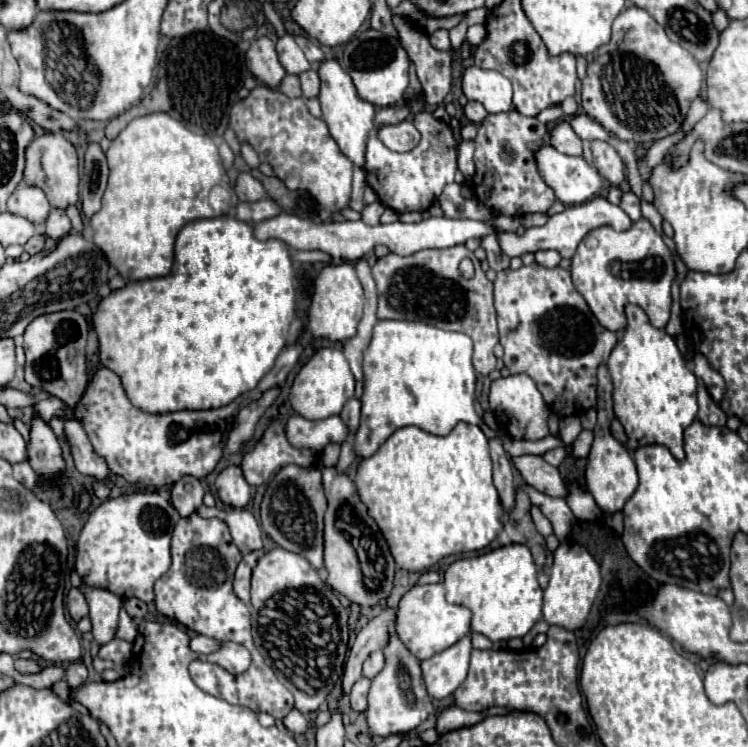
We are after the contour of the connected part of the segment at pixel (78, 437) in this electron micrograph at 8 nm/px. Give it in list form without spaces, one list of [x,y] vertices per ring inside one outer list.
[[[68,419],[64,423],[64,435],[66,435],[66,441],[68,441],[72,457],[74,457],[74,467],[82,475],[96,477],[100,481],[110,475],[108,467],[104,465],[104,459],[94,453],[92,445],[88,441],[88,435],[84,433],[82,425],[76,419]]]

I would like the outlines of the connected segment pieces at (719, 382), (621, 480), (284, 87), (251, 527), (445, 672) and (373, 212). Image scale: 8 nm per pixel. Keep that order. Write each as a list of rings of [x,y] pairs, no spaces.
[[[696,355],[694,357],[694,375],[702,381],[702,385],[706,387],[706,391],[710,393],[710,397],[718,403],[724,395],[724,379],[720,377],[720,373],[716,373],[704,355]]]
[[[604,363],[598,367],[598,405],[596,407],[598,407],[598,423],[594,427],[594,443],[592,443],[592,451],[588,455],[588,465],[586,465],[584,477],[586,477],[588,491],[596,499],[596,505],[604,513],[612,515],[612,513],[622,511],[626,501],[636,493],[638,473],[636,473],[636,465],[634,465],[634,459],[628,453],[628,449],[610,435],[610,421],[614,417],[614,411],[612,411],[612,379],[610,379],[610,373],[608,373]]]
[[[286,75],[284,77],[284,81],[280,83],[280,87],[278,87],[286,97],[292,97],[292,99],[296,99],[296,97],[302,97],[302,89],[300,89],[300,81],[298,81],[298,77],[292,77],[292,75]]]
[[[202,505],[198,511],[202,517],[218,517],[222,519],[232,535],[232,541],[238,545],[242,553],[254,551],[262,547],[262,529],[256,521],[256,517],[248,509],[218,509],[218,507],[206,507]]]
[[[468,635],[446,651],[422,661],[422,677],[432,699],[446,699],[458,689],[460,683],[464,683],[468,675],[470,651],[472,645]]]
[[[374,201],[372,205],[366,205],[366,209],[362,211],[362,221],[368,225],[378,225],[382,213],[384,213],[384,205],[380,201]]]

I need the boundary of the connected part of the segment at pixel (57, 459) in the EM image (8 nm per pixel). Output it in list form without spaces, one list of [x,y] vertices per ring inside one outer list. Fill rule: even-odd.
[[[34,417],[34,421],[32,421],[28,463],[34,467],[34,471],[38,475],[44,475],[44,477],[52,477],[56,473],[62,473],[66,467],[54,431],[40,417]]]

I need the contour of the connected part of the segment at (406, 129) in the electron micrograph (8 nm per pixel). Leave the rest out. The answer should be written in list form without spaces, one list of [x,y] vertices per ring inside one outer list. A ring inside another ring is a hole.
[[[402,121],[398,125],[382,125],[378,129],[378,139],[392,151],[398,153],[406,153],[410,149],[414,149],[420,141],[420,133],[416,131],[416,127],[412,125],[412,121]]]

